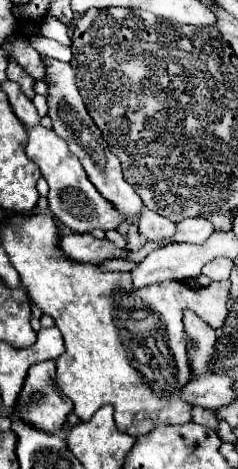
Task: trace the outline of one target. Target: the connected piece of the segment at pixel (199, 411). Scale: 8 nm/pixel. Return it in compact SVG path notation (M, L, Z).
M200 406L194 408L194 410L192 410L192 420L198 422L198 424L208 426L208 428L212 428L212 430L218 430L218 420L216 420L214 412L208 410L208 408L200 408Z

